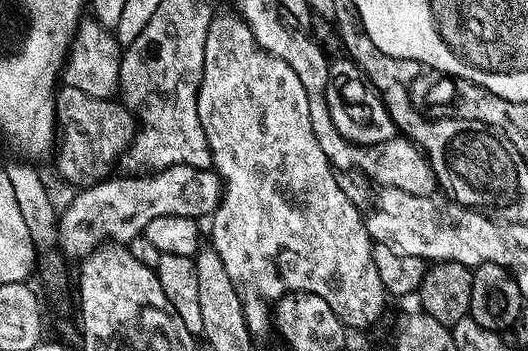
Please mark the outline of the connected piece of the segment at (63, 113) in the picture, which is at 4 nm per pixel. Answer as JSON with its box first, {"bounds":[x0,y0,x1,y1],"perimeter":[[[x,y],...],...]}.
{"bounds":[56,84,136,187],"perimeter":[[[63,84],[56,93],[56,112],[60,130],[56,158],[63,175],[75,181],[75,186],[85,187],[103,180],[107,176],[106,168],[118,156],[119,160],[134,140],[136,118],[117,100],[84,95],[84,91]]]}

